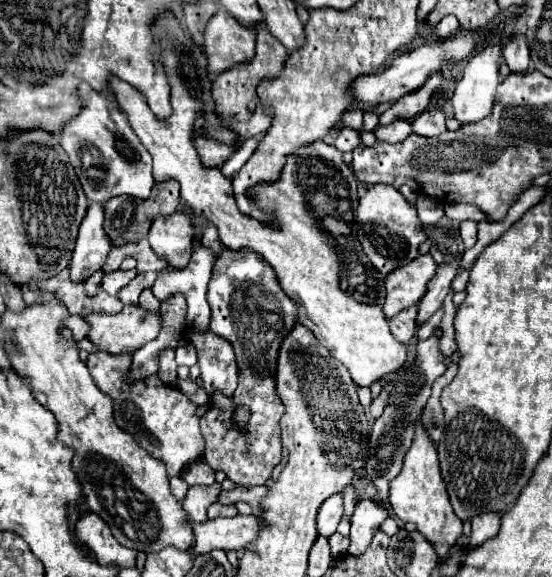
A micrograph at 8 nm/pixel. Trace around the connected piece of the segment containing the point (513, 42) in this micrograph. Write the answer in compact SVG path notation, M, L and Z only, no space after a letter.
M513 34L503 46L503 58L511 72L525 72L529 66L529 48L523 34Z

